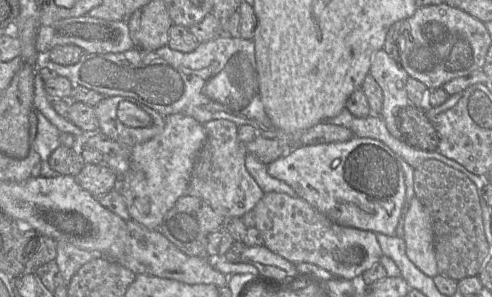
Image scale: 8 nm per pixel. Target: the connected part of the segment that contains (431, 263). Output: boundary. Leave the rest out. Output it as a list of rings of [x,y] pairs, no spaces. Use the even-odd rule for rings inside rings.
[[[414,196],[404,222],[406,255],[429,277],[438,274],[435,258],[431,217],[420,200]]]

